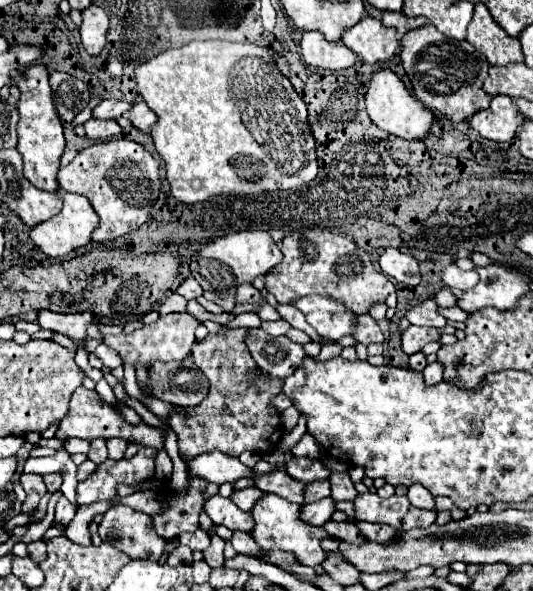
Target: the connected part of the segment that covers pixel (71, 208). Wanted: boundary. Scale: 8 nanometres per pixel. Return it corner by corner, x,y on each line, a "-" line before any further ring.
58,188
56,192
62,200
64,200
64,208
56,218
50,218
48,222
42,222
40,226
34,226
30,230
30,238
32,242
48,256
48,258
62,258
66,254
70,254
76,248
82,248
86,244
92,242
92,230
98,226
100,218
96,216
96,212
92,210
90,202
86,198
80,198
78,194
68,194
62,188

